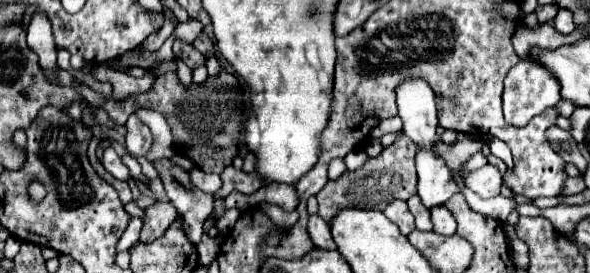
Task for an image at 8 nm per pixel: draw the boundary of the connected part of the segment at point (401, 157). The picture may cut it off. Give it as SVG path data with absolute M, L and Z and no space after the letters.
M401 135L393 145L385 147L379 157L369 159L361 169L345 171L339 179L327 181L323 191L317 193L319 215L329 223L343 207L383 209L387 203L395 199L407 201L411 195L415 195L415 183L417 183L415 155L417 155L417 145L407 135Z

